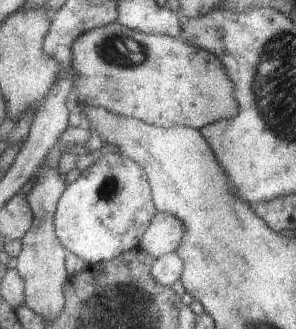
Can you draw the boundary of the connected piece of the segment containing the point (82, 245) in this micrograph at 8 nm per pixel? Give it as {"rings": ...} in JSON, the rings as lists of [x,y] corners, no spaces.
{"rings":[[[106,153],[100,161],[96,162],[96,165],[92,165],[82,175],[70,184],[57,210],[57,235],[65,249],[70,249],[69,253],[76,253],[82,259],[86,259],[90,265],[94,265],[94,263],[112,261],[126,251],[139,248],[141,238],[146,234],[146,229],[152,225],[152,219],[158,213],[146,171],[136,161],[122,157],[120,153]]]}

